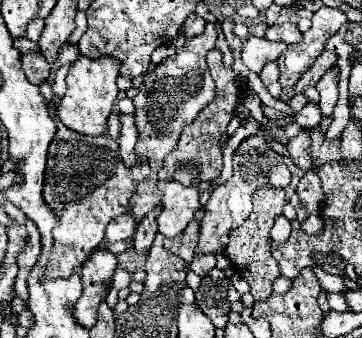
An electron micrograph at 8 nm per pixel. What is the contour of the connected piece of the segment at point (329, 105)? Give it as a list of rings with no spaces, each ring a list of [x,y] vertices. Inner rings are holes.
[[[333,66],[329,72],[325,72],[321,76],[321,80],[317,82],[317,92],[321,96],[319,100],[319,108],[321,108],[321,114],[323,116],[331,116],[333,110],[335,110],[335,104],[337,104],[337,82],[339,82],[339,68]]]

